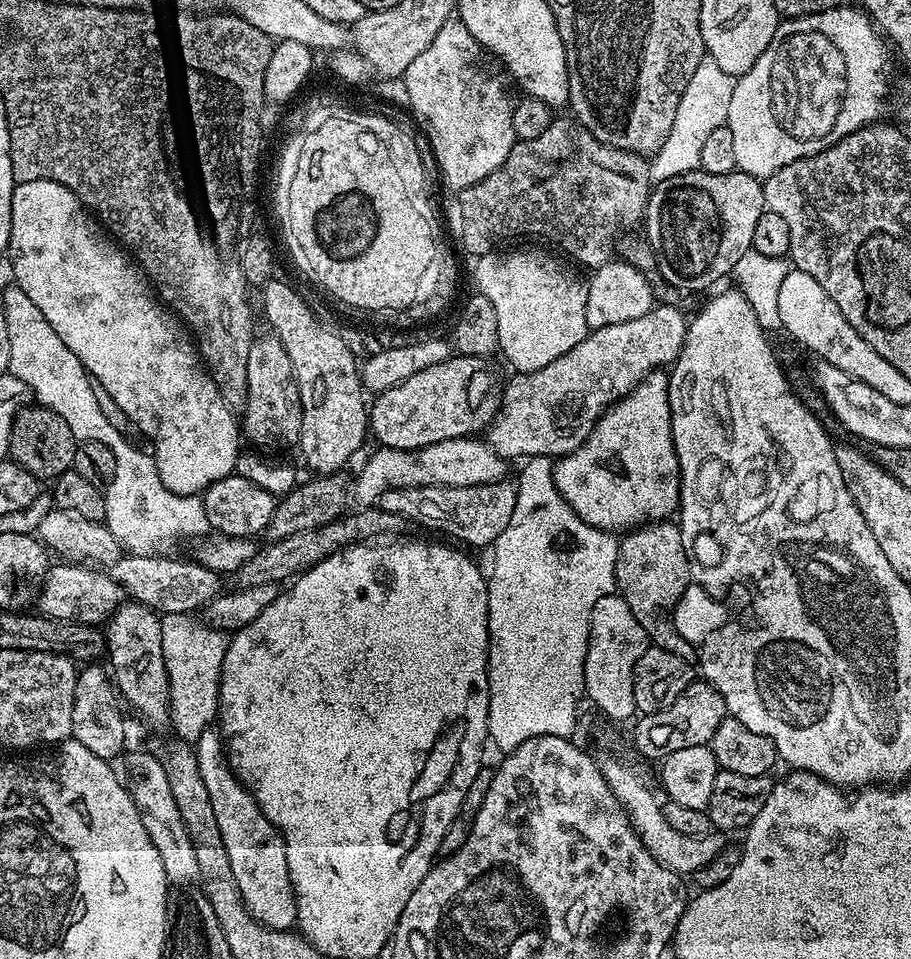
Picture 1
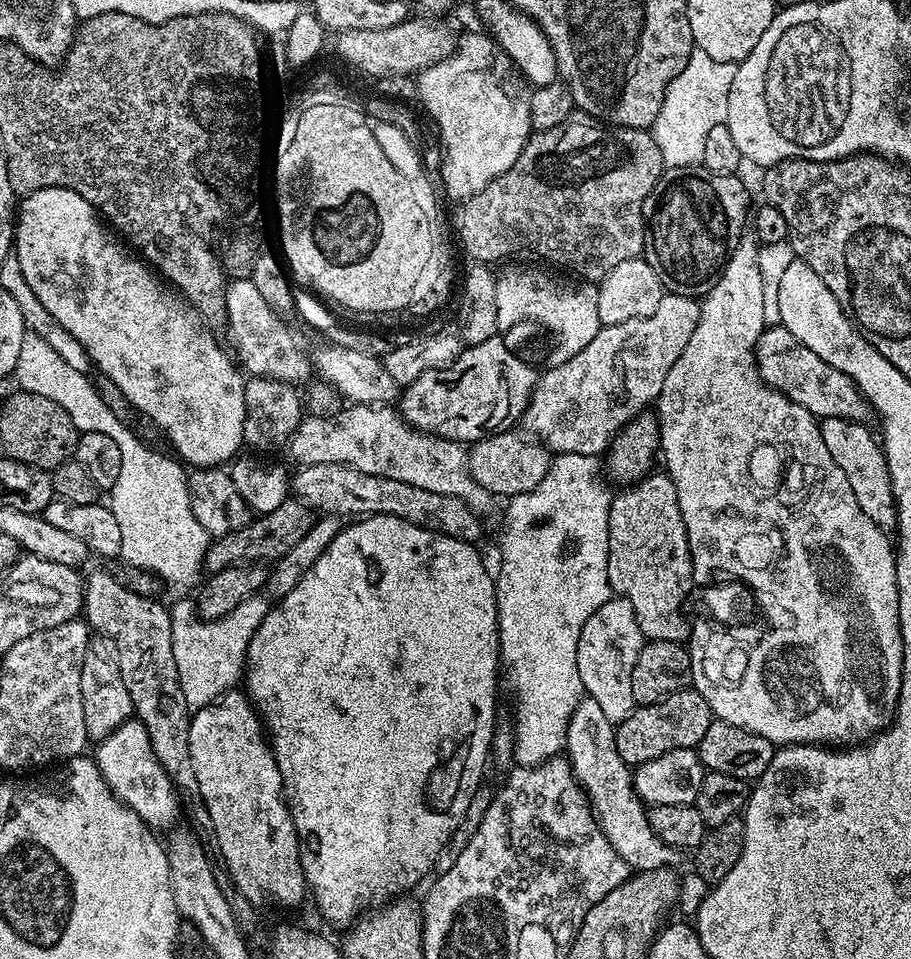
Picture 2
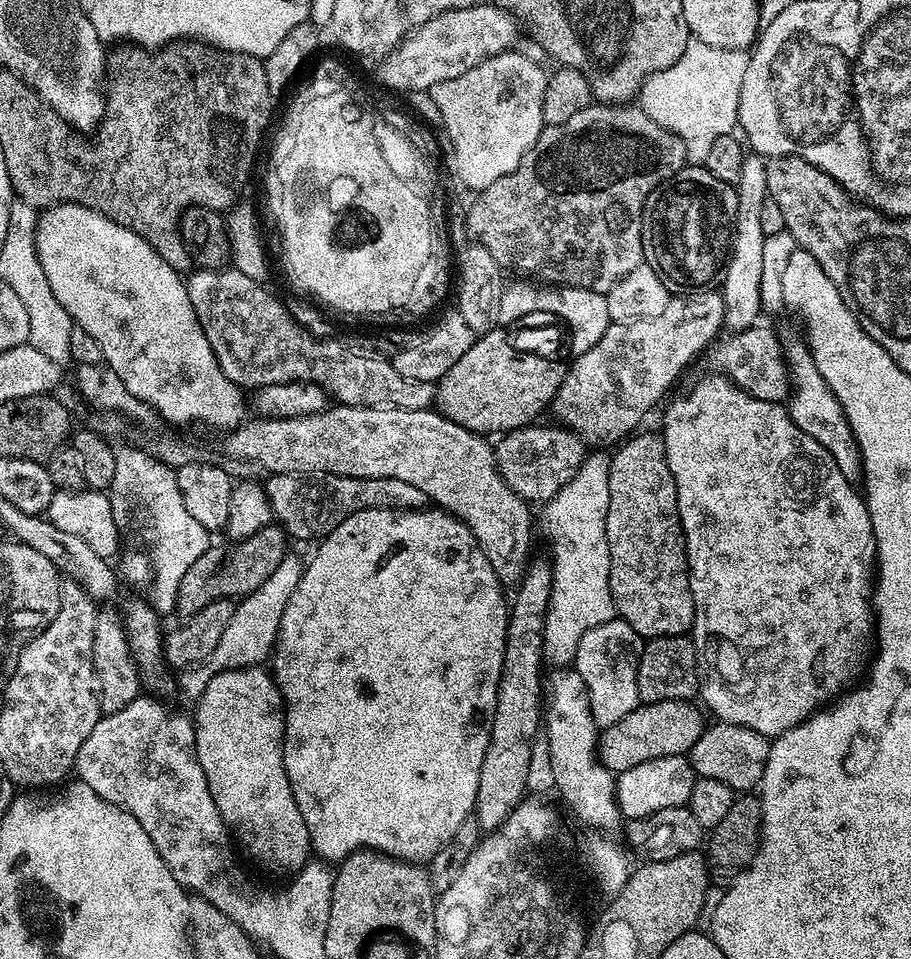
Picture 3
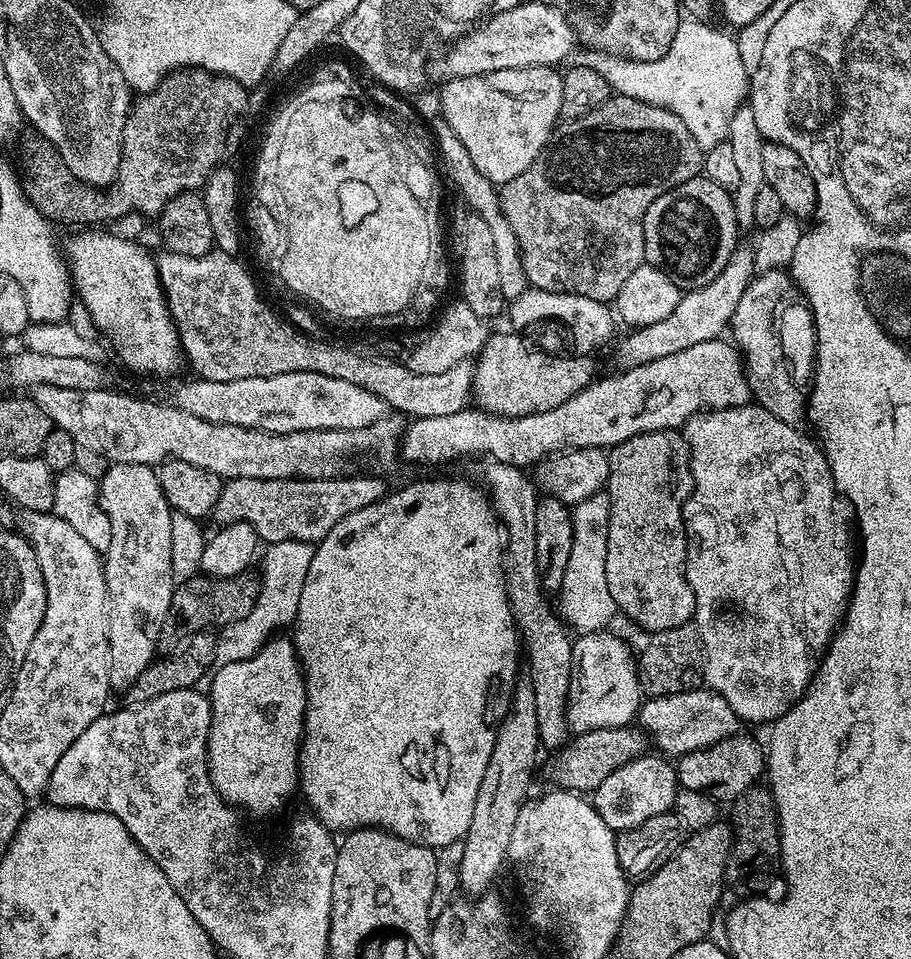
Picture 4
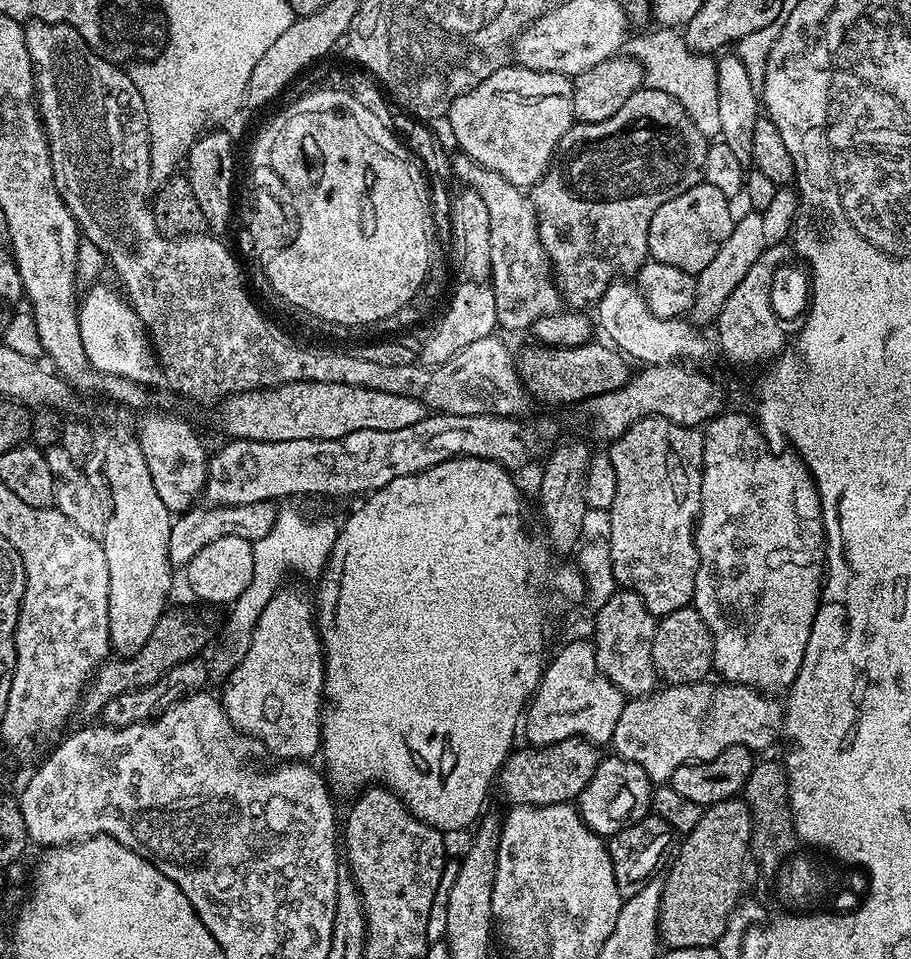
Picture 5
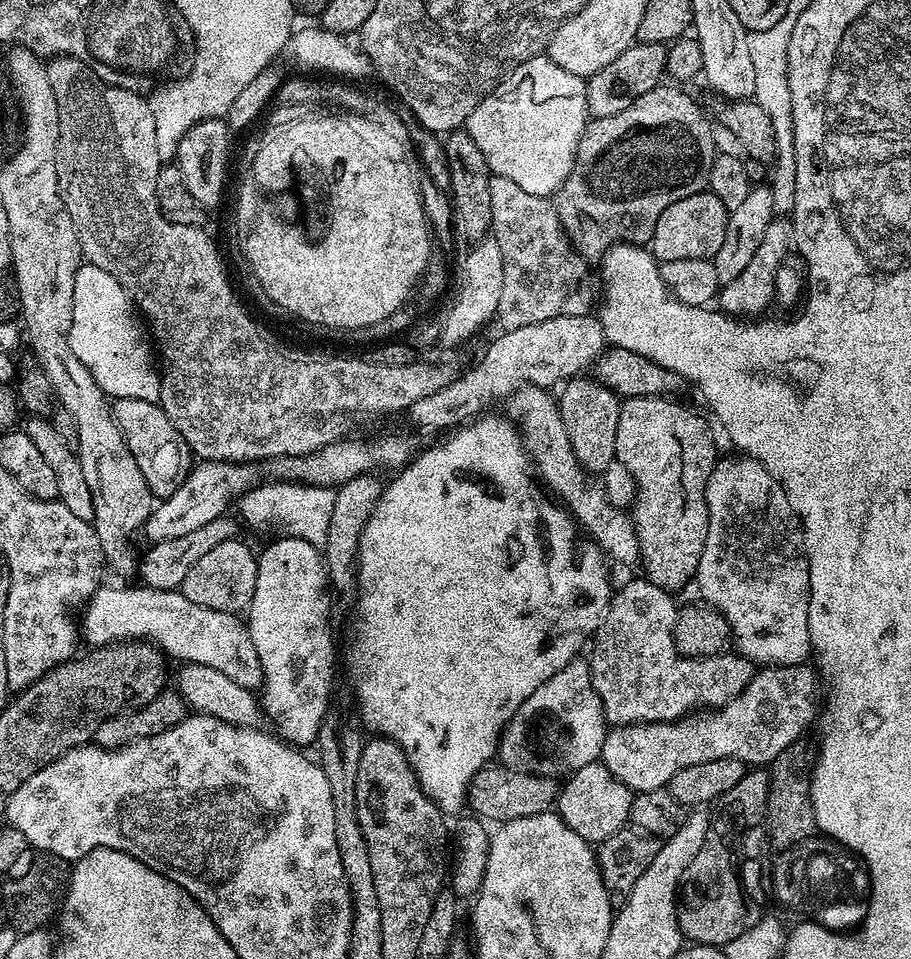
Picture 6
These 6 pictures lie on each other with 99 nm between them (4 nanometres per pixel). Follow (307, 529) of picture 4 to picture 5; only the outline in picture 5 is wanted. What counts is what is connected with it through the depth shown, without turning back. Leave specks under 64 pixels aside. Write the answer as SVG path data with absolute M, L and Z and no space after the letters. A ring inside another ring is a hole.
M270 500L250 502L249 504L217 504L215 506L204 506L199 512L199 507L193 506L186 512L181 512L173 519L170 530L170 542L168 543L168 561L174 566L186 566L202 550L202 546L210 546L210 542L218 542L218 538L237 536L255 542L258 538L266 538L270 534L270 526L276 521L277 505Z

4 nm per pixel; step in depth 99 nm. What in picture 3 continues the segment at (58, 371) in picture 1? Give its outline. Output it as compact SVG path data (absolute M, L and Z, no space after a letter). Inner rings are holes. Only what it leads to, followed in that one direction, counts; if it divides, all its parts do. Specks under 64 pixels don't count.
M121 445L115 447L114 482L109 491L112 508L118 518L129 510L130 502L146 508L151 536L148 552L153 563L153 579L150 584L152 592L148 598L159 615L172 614L176 609L178 585L186 571L211 547L212 534L187 513L178 491L175 469L160 459L155 459L145 449Z

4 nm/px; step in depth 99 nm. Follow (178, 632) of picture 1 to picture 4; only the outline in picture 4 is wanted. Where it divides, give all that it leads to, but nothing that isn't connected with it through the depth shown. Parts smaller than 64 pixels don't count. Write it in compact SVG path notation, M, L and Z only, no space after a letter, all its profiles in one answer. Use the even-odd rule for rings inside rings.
M301 540L278 542L263 549L258 571L260 593L254 602L254 610L250 610L246 618L225 624L219 629L216 638L217 665L242 662L258 654L267 640L273 639L287 624L289 627L295 621L298 602L302 598L302 586L306 586L306 573L310 571L310 558L314 558L314 547Z

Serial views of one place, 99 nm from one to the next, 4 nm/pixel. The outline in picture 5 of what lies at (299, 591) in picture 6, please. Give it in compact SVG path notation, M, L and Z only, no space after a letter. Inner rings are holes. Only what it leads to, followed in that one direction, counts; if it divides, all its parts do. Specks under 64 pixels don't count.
M291 586L281 588L274 598L270 598L270 602L266 602L266 610L262 610L262 618L258 618L258 622L254 626L252 642L248 645L248 652L240 659L239 664L228 673L222 685L224 713L232 719L232 725L237 732L247 734L252 738L255 738L255 736L268 736L268 748L277 756L275 759L280 762L308 762L313 759L311 756L315 752L317 755L321 751L320 726L324 710L324 646L320 642L320 629L316 626L316 614L310 596L309 600L306 593L299 592L298 589L291 588Z

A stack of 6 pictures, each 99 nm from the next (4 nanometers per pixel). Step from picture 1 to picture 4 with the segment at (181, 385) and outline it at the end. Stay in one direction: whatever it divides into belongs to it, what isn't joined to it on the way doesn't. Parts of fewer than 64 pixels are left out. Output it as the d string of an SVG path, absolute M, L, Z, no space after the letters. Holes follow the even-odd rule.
M80 230L77 236L68 240L66 263L71 273L71 285L75 295L84 303L88 316L112 339L120 360L132 372L145 372L148 376L181 375L180 367L185 367L184 349L180 347L180 335L176 333L176 323L168 309L164 297L164 287L160 284L160 275L156 261L147 256L138 245L124 236L115 236L112 232L100 230Z

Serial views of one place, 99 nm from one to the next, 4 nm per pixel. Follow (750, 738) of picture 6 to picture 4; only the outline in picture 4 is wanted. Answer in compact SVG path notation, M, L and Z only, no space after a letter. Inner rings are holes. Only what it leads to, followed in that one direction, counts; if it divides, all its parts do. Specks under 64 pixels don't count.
M707 686L686 690L682 694L645 699L640 705L638 724L650 737L651 743L657 744L661 748L657 749L668 758L679 758L694 750L714 746L714 742L722 742L722 738L737 735L742 727L740 717L730 710L730 702Z

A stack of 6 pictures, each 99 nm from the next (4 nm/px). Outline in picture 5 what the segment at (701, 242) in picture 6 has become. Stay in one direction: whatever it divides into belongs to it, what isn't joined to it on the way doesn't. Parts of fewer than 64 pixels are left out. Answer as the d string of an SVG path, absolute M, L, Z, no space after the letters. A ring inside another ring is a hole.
M706 183L686 190L686 194L678 194L678 198L670 198L670 202L662 202L662 206L654 210L654 218L650 218L649 257L693 274L706 270L714 254L722 250L722 242L732 233L734 215L728 204L731 204L729 197L724 196L722 190Z

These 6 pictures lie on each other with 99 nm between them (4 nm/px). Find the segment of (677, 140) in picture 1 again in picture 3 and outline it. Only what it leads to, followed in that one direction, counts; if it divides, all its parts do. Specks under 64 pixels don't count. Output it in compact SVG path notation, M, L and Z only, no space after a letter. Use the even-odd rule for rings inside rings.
M691 37L674 66L655 72L644 80L638 93L639 107L654 122L679 137L691 165L703 165L715 139L735 131L739 123L738 98L749 58L745 49L722 50Z

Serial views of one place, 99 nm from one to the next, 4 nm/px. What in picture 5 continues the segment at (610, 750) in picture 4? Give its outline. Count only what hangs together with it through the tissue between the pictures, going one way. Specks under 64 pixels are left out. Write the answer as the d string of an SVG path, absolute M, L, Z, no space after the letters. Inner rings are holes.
M563 740L557 744L517 747L504 761L498 773L498 788L509 805L533 804L550 806L575 801L586 790L586 782L594 778L602 752L590 740Z

